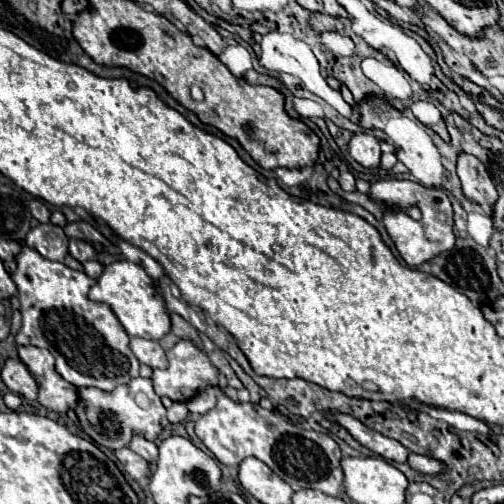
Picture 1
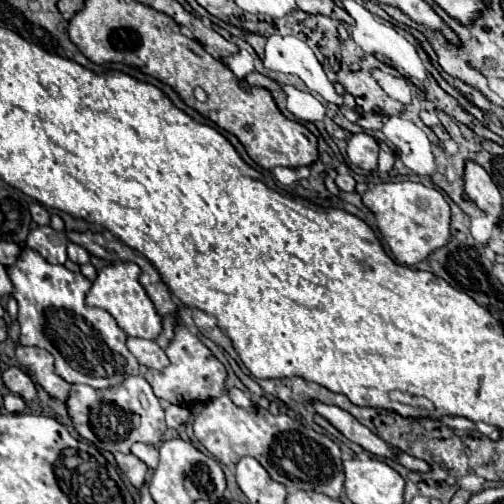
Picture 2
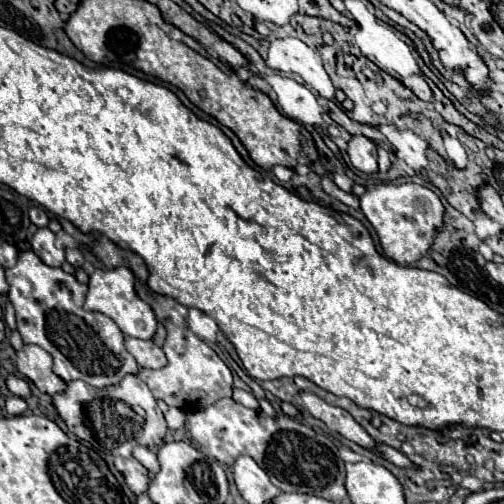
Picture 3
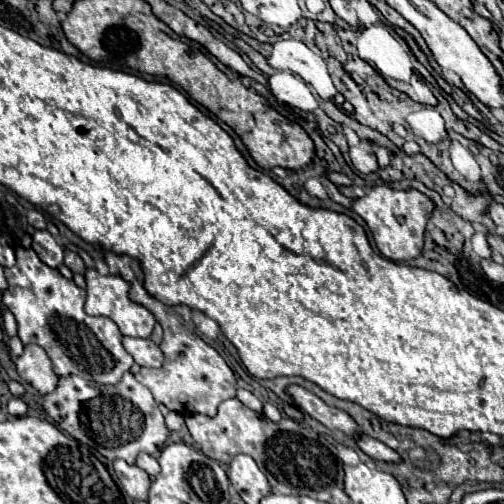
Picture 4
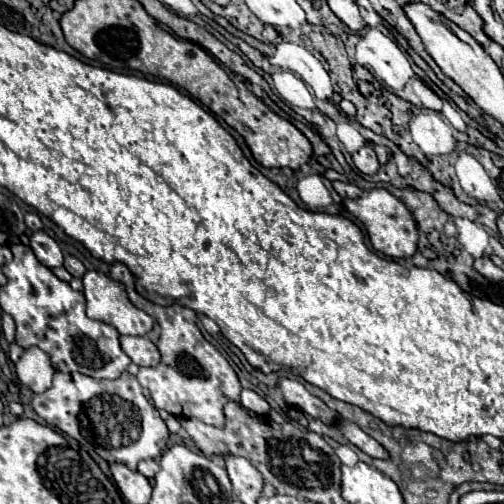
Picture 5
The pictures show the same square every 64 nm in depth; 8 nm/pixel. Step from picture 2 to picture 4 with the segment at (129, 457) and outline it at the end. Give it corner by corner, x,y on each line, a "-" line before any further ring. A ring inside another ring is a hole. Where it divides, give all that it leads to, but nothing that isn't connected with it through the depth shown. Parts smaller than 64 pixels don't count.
124,460
114,462
114,472
118,474
120,486
132,500
148,500
148,490
150,490
150,476
138,468
130,466

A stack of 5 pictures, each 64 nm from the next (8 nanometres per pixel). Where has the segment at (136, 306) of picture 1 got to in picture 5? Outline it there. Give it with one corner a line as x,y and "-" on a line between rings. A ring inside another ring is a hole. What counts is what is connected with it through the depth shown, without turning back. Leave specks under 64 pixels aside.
86,272
84,278
84,296
86,296
86,316
92,318
92,320
100,320
100,322
106,322
110,326
114,326
120,334
128,334
128,336
146,336
150,330
152,330
152,324
154,320
138,310
128,298
126,298
126,292
124,292
124,286
120,282
114,282
112,278
100,274
100,272

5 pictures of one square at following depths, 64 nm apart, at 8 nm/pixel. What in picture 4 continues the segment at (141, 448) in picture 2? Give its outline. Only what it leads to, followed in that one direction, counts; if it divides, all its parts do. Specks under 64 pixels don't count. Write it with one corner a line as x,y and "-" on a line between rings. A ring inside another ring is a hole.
140,454
138,460
136,460
136,464
138,464
150,478
154,478
154,476
160,472
160,464
158,464
156,458
152,458
150,454

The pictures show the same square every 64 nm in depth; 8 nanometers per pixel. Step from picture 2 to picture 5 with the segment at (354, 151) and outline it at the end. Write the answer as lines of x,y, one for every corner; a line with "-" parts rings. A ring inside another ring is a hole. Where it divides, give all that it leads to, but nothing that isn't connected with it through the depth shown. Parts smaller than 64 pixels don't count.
370,144
362,146
360,150
356,150
352,154
352,160
354,160
354,166
362,172
362,174
376,174
380,170
380,164
378,164
378,158
374,154
374,148

